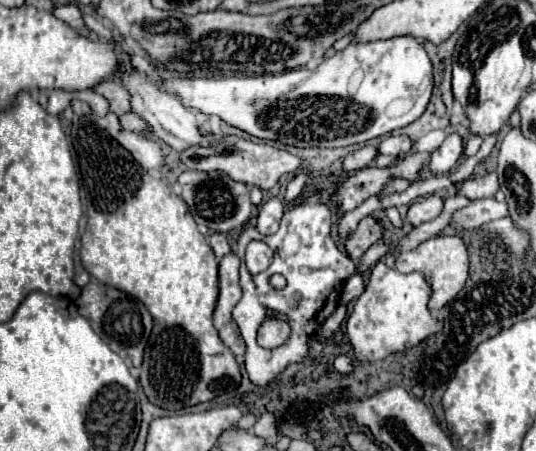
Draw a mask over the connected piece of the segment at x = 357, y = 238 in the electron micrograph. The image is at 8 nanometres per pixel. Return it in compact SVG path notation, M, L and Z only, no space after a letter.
M374 216L362 218L358 228L356 228L356 232L350 234L348 240L346 240L346 250L348 250L350 258L360 260L360 256L372 244L376 244L382 236L384 236L384 222L380 218L374 218Z

